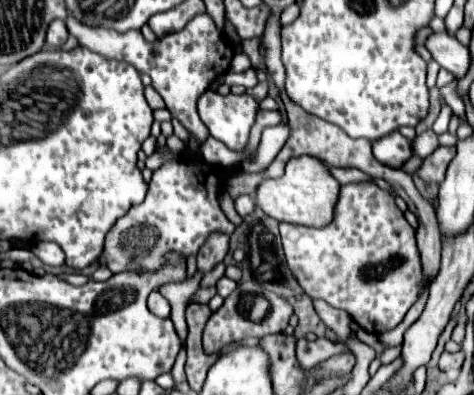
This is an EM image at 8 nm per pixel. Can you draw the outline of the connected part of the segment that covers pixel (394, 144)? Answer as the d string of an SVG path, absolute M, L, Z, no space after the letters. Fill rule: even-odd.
M392 132L386 138L380 138L372 144L374 156L392 168L402 168L406 160L412 156L412 142L404 138L400 132Z

